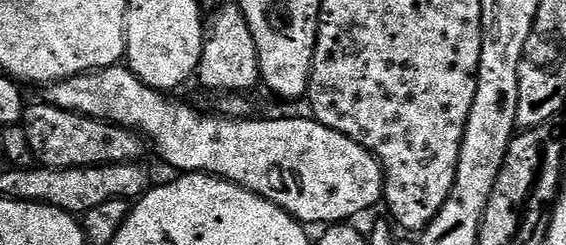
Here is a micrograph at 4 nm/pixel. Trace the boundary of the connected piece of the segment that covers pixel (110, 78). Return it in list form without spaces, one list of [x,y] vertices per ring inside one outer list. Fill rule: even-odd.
[[[123,65],[106,67],[100,71],[87,71],[83,75],[74,75],[68,79],[63,79],[60,83],[52,83],[46,88],[46,102],[53,104],[57,109],[72,111],[78,115],[84,115],[90,119],[100,119],[102,123],[115,123],[118,127],[127,127],[129,130],[138,133],[148,144],[155,146],[155,151],[171,167],[176,167],[179,173],[198,173],[200,175],[213,175],[217,179],[223,179],[227,183],[237,185],[241,189],[253,192],[263,199],[267,199],[273,205],[285,209],[294,219],[298,219],[304,225],[310,223],[323,223],[322,225],[334,225],[336,223],[345,223],[354,220],[354,215],[359,215],[362,211],[367,211],[370,207],[380,206],[383,199],[383,167],[374,155],[370,155],[365,148],[357,145],[349,137],[321,125],[314,117],[307,119],[251,119],[252,117],[224,117],[222,114],[202,115],[199,111],[194,111],[187,103],[174,103],[171,97],[168,97],[162,91],[156,91],[155,88],[145,85],[134,75],[130,69]]]

